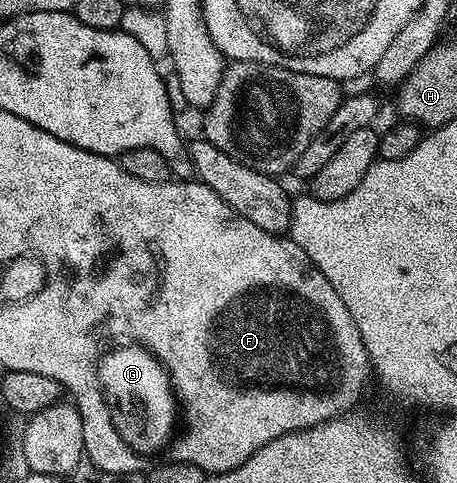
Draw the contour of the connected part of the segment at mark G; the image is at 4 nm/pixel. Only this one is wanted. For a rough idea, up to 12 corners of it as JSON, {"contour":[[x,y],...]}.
{"contour":[[140,345],[101,357],[105,395],[142,458],[173,441],[179,401]]}

